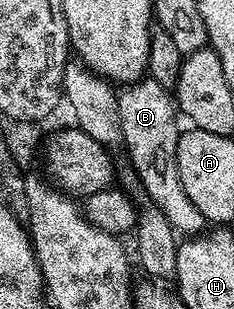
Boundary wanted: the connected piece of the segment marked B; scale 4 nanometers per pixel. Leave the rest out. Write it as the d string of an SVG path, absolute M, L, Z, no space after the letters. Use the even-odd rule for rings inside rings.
M142 77L137 82L128 84L118 94L117 100L121 122L121 143L129 150L128 166L137 174L139 181L143 181L146 200L161 210L174 232L185 237L202 234L206 230L207 221L203 213L195 209L191 197L183 193L183 185L179 182L177 164L179 115L175 110L174 96L154 79Z

